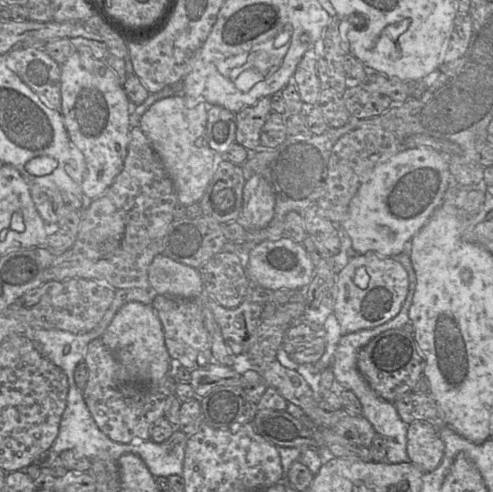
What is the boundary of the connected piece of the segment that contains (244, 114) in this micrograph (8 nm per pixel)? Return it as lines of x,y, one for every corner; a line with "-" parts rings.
263,97
237,112
235,142
247,151
261,149
260,132
271,112
270,97

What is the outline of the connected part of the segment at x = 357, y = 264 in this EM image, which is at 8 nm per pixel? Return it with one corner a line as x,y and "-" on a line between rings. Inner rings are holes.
375,252
357,254
336,274
336,299
333,314
338,320
342,335
382,325
394,318
401,310
408,294
408,273
394,258
380,257
-
359,268
364,268
369,276
366,288
354,283

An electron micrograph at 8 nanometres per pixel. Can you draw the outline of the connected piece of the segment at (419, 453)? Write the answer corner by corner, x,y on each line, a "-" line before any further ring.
415,420
407,428
408,460
424,473
434,471
441,463
445,445
438,430
424,420

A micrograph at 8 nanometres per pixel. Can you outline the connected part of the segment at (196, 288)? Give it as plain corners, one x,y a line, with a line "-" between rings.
158,254
148,268
151,290
160,295
199,298
203,282
197,269
180,263
164,254

